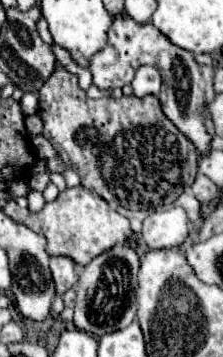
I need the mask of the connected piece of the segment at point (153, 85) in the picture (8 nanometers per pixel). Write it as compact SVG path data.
M141 66L141 68L135 72L135 78L133 78L131 86L133 86L133 94L135 94L137 98L143 98L143 96L147 96L147 94L157 96L157 94L159 94L159 88L161 88L159 70L153 68L153 66Z

